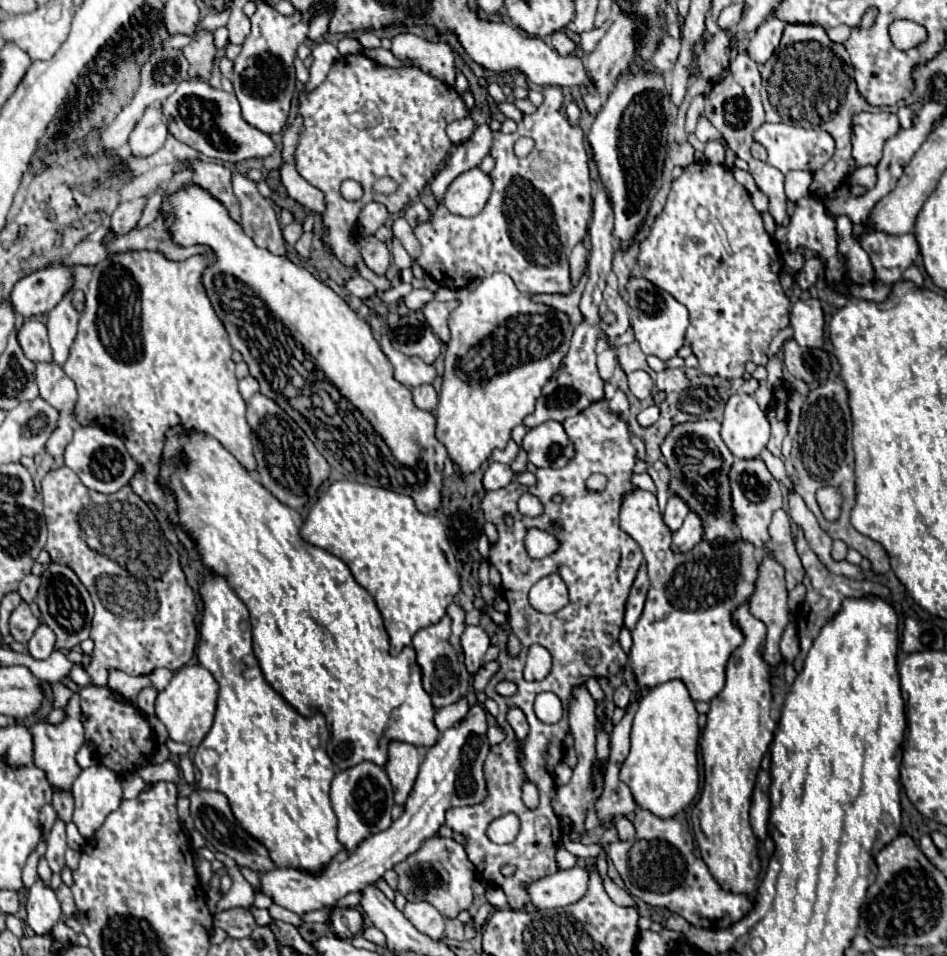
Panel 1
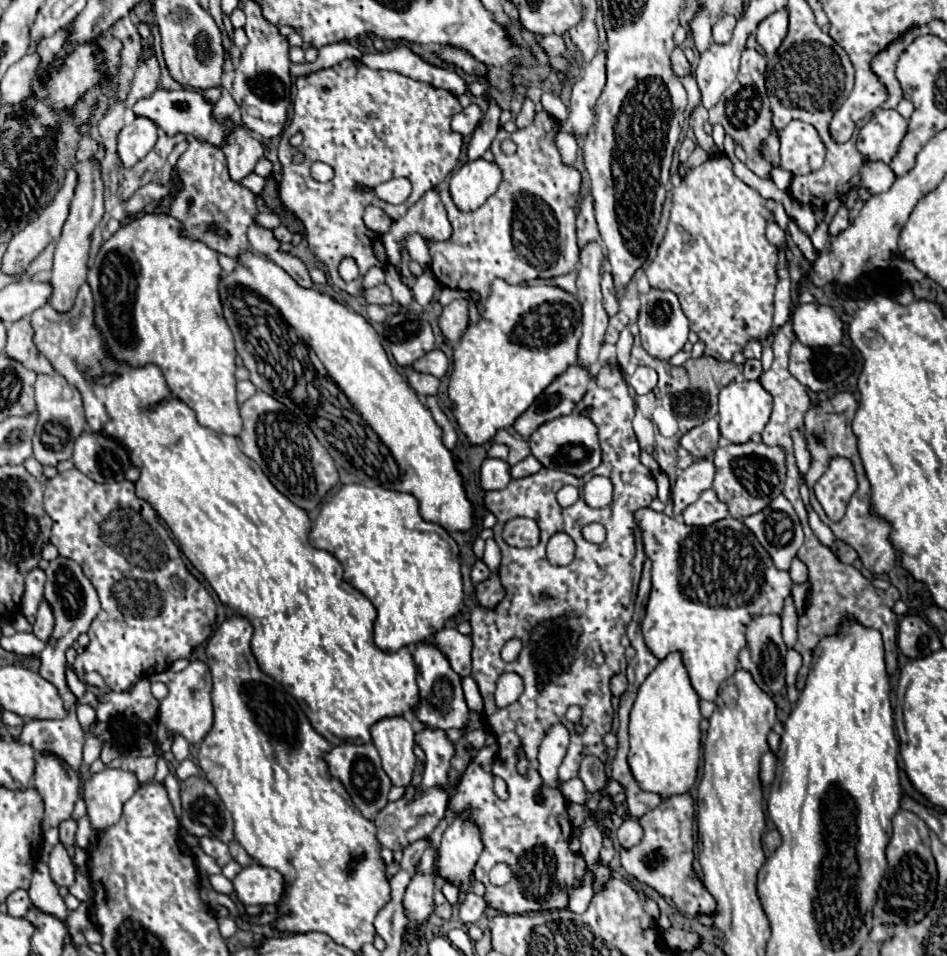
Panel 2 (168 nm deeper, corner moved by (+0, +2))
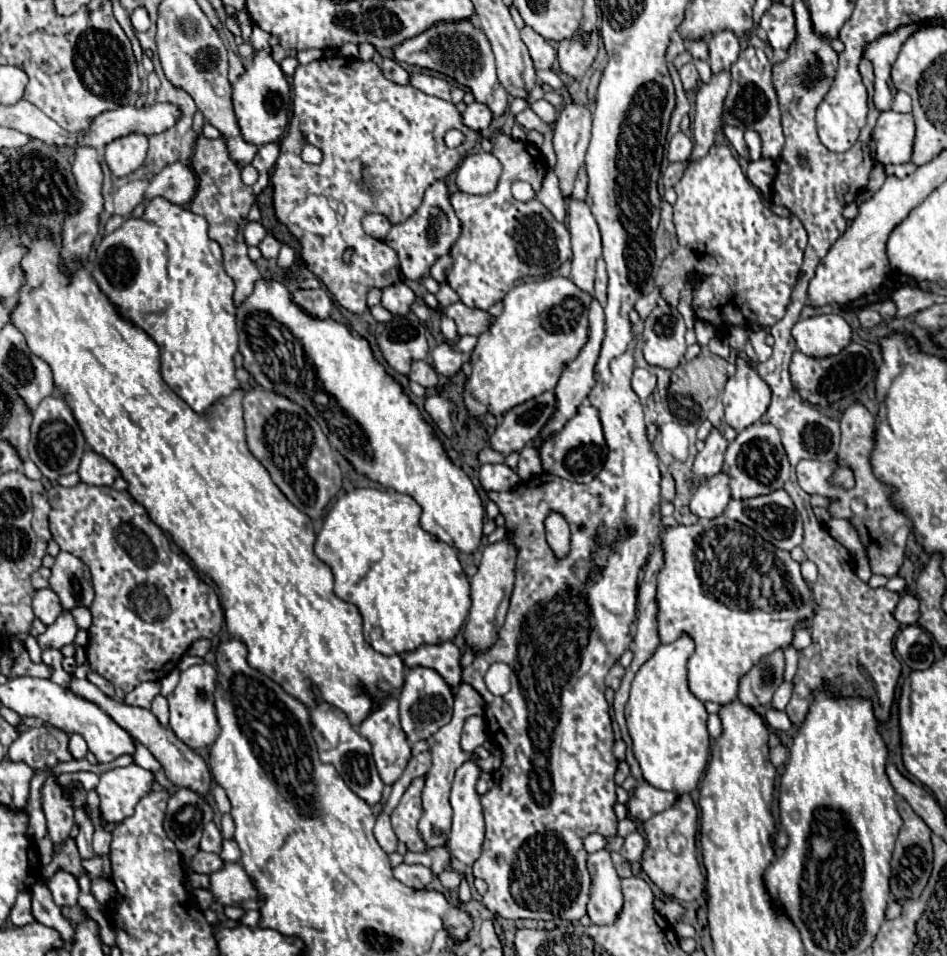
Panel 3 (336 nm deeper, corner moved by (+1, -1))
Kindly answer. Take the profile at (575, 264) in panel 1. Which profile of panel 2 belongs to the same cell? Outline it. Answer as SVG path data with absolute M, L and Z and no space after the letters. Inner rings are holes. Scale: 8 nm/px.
M583 198L579 204L579 216L577 216L577 244L583 248L583 244L591 244L591 240L599 240L597 224L595 224L595 214L593 214L593 204L591 198Z

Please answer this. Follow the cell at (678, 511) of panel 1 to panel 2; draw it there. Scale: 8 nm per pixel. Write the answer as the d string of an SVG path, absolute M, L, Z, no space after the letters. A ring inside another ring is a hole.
M711 458L701 460L701 462L693 462L687 470L683 470L683 474L677 478L675 486L671 488L673 516L675 518L679 518L681 512L689 504L693 504L703 490L711 488L713 474L715 474L715 466L713 466Z

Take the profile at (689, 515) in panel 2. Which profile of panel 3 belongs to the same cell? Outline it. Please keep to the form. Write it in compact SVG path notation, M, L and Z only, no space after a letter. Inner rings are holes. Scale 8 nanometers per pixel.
M726 471L706 477L692 495L692 501L690 501L692 513L696 513L702 519L714 519L722 515L722 511L730 501L728 481L730 481L730 475L726 475Z

